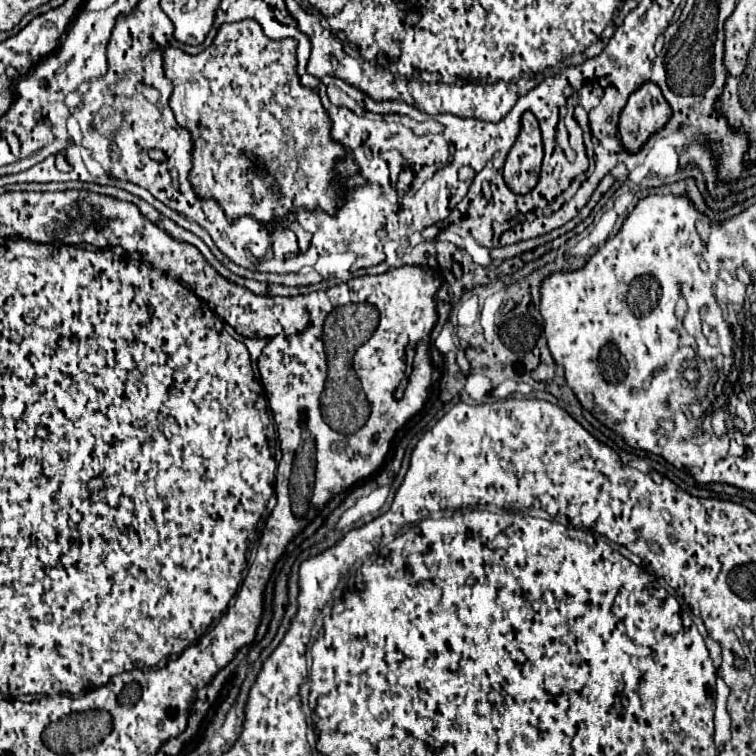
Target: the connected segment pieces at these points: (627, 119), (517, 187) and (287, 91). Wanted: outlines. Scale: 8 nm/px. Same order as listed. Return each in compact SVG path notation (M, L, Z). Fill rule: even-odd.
M652 82L640 86L620 114L618 132L626 152L636 154L654 132L660 132L670 120L670 104L664 100L660 88Z
M524 112L520 134L504 164L504 182L514 194L528 194L538 184L542 164L542 136L532 112Z
M240 20L240 22L230 22L230 24L222 24L216 38L212 40L212 44L200 52L200 54L186 54L178 48L166 48L164 50L164 72L166 76L172 80L174 84L174 92L170 96L170 108L176 116L176 122L190 132L192 136L192 144L194 144L194 154L192 154L192 170L190 170L190 184L194 186L194 192L198 194L198 198L214 198L228 222L236 222L242 216L252 216L258 222L274 222L274 218L284 218L286 214L306 208L306 210L316 210L316 208L330 208L328 212L336 212L338 210L338 196L334 194L336 190L336 182L334 182L334 162L338 162L338 158L346 158L346 148L342 146L342 142L334 142L332 140L332 122L330 116L326 114L326 108L320 102L320 94L316 90L310 90L306 86L302 86L298 82L298 74L296 74L296 46L298 42L294 42L294 38L284 38L284 40L270 40L266 38L266 34L262 34L262 28L258 26L258 22L254 20ZM246 154L256 154L258 158L266 158L266 166L270 170L270 174L266 178L260 178L252 172L250 168L250 160L246 158Z

